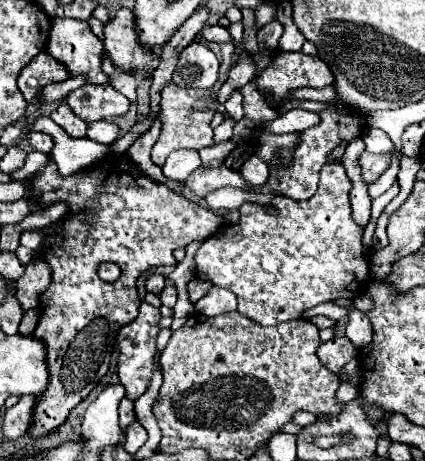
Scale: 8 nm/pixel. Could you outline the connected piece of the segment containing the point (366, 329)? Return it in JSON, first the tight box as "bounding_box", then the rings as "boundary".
{"bounding_box":[346,309,372,349],"boundary":[[[352,309],[350,315],[348,315],[348,325],[346,325],[346,337],[354,343],[356,349],[362,349],[366,347],[370,341],[372,341],[372,325],[368,321],[368,317],[358,311],[358,309]]]}

